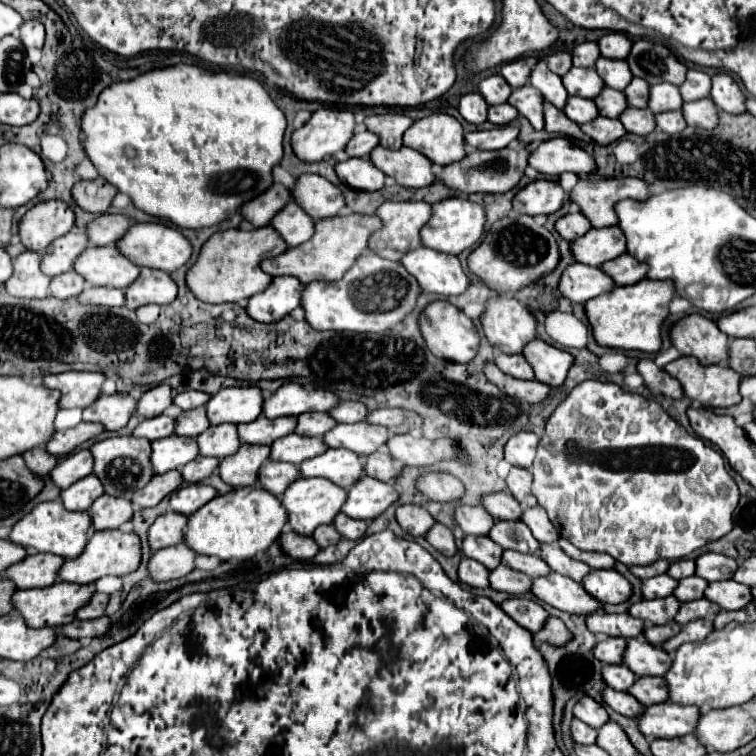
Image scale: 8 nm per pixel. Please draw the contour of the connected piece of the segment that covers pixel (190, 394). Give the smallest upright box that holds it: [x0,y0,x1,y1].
[174,391,210,409]

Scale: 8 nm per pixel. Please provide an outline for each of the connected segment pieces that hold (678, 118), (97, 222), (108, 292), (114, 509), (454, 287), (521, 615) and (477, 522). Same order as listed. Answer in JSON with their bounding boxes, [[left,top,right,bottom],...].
[[654,111,686,133],[88,213,132,245],[78,287,126,307],[88,495,134,531],[402,247,472,297],[500,595,548,633],[454,505,494,535]]

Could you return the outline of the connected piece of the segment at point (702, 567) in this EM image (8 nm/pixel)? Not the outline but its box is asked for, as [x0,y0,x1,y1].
[696,553,738,581]

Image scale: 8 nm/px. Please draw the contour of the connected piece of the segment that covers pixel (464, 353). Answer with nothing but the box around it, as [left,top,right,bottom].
[420,301,480,363]

